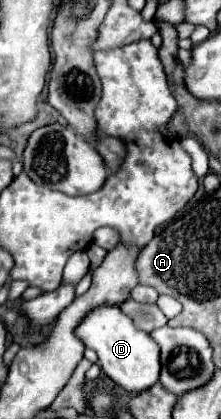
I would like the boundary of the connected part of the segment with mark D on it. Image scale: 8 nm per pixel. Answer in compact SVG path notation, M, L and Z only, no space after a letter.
M101 304L87 312L87 316L77 326L77 336L99 356L99 366L103 372L119 386L129 392L143 392L159 380L159 352L157 342L143 330L139 330L133 320L119 310L115 304Z

